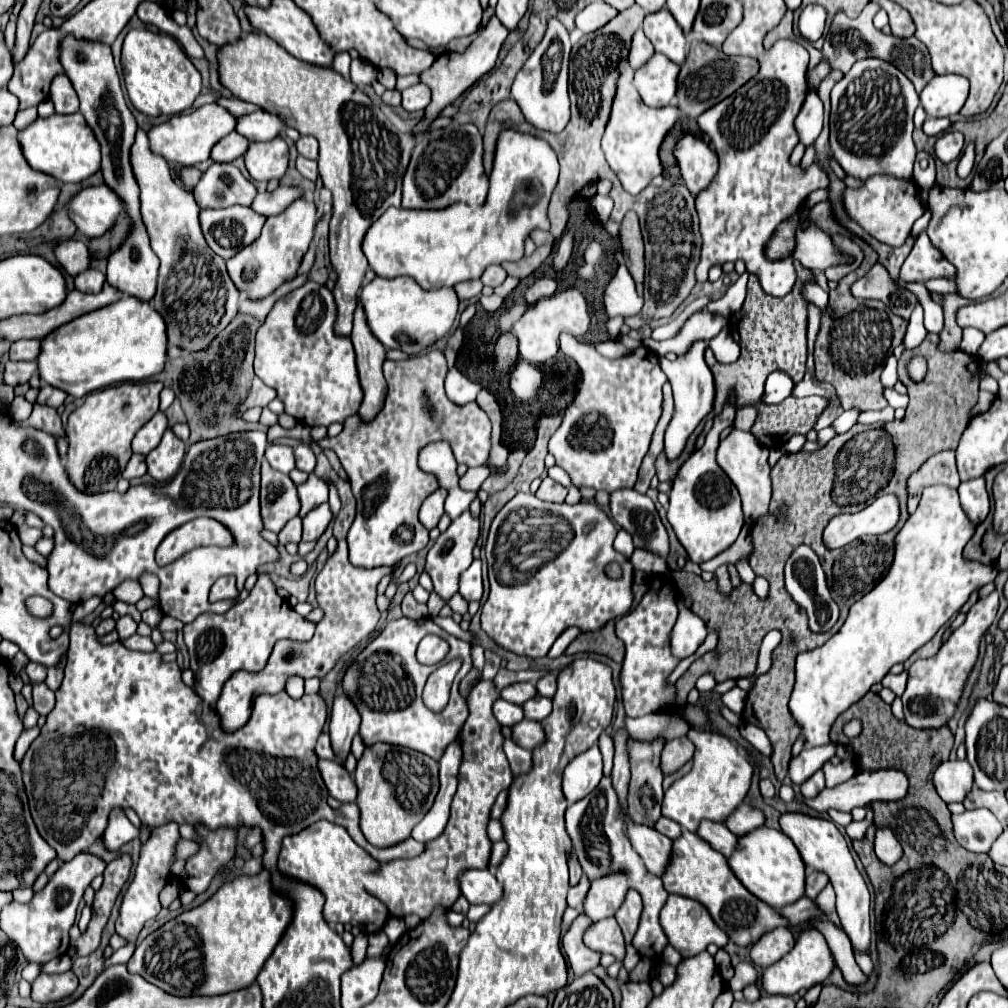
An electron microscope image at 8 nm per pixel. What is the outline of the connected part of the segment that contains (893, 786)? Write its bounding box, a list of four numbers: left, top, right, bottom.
[803,769,907,813]

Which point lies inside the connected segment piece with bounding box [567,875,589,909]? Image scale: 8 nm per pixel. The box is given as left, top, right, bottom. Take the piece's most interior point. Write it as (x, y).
(576, 894)

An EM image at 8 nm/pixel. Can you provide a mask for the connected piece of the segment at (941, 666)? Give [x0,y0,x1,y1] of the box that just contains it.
[903,593,997,729]

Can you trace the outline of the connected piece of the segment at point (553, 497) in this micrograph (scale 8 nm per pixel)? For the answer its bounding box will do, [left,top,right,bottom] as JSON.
[535,477,567,503]

